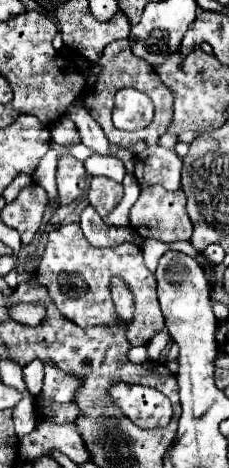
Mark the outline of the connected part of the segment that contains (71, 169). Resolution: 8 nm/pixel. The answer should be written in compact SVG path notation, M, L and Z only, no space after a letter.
M59 160L57 168L57 186L61 204L69 204L83 196L87 178L83 182L83 162L81 160Z

